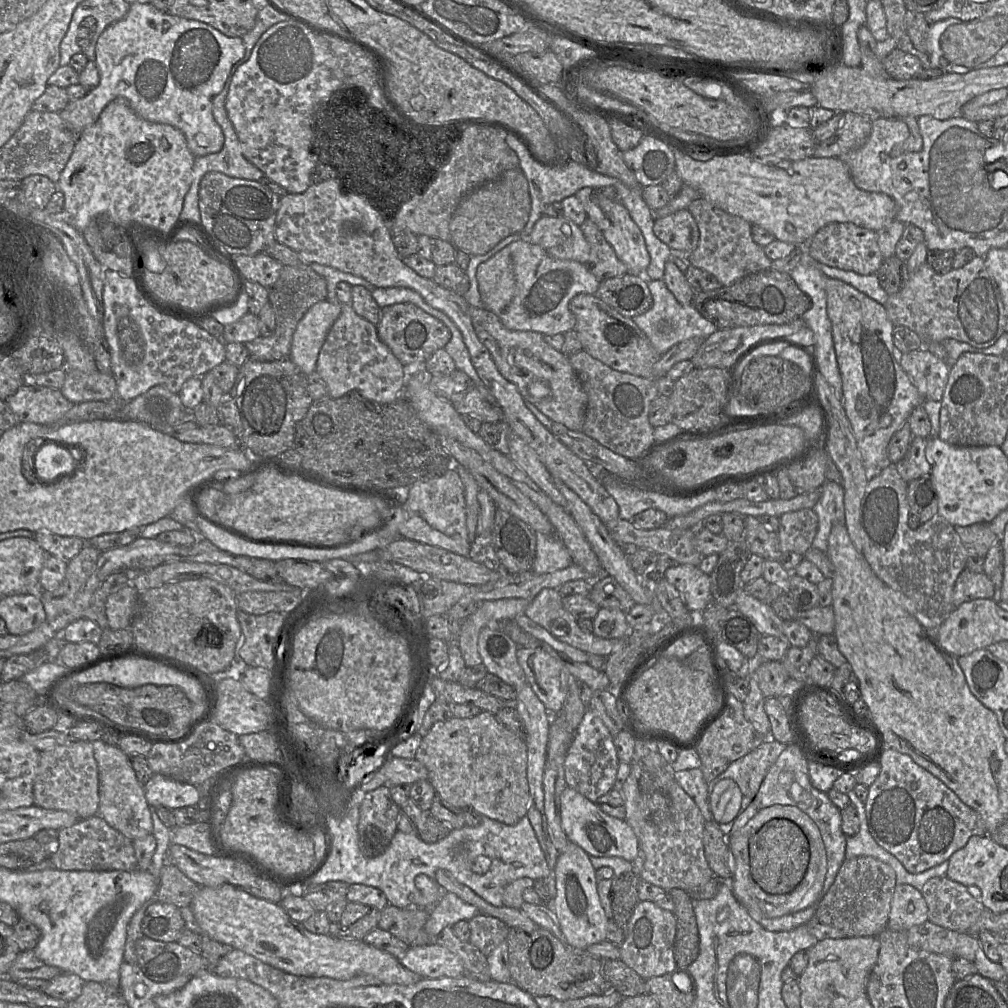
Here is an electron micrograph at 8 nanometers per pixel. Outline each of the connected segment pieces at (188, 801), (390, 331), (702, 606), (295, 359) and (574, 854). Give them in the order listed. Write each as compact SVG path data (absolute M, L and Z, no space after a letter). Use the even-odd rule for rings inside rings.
M153 774L144 785L144 790L147 803L151 808L163 806L174 810L181 807L196 807L200 802L197 786L161 774Z
M399 303L380 308L380 320L376 329L379 339L403 366L420 371L433 353L444 349L451 338L449 329L441 321L411 303Z
M677 564L667 569L664 578L679 591L693 614L701 614L712 603L711 577L698 566Z
M320 301L298 322L289 358L304 375L308 376L316 370L319 352L330 328L340 315L341 307L338 301Z
M569 840L565 849L559 853L555 867L556 896L553 900L553 910L568 945L577 951L585 951L588 946L606 940L608 919L597 892L596 869L589 857L586 851Z

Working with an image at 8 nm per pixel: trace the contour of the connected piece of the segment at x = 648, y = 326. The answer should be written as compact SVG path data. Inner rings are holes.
M663 279L648 280L648 288L650 290L653 305L645 313L635 316L633 321L644 332L654 349L663 355L672 346L691 339L706 339L715 331L717 327L709 320L704 318L694 307L693 304L682 305L674 295L669 291Z

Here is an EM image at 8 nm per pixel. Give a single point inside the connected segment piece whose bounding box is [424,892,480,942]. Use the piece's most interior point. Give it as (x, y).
(451, 909)

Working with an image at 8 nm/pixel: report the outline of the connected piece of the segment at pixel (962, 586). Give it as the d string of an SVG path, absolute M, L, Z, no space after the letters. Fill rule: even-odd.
M964 569L957 577L952 591L954 608L964 602L979 598L994 598L998 601L998 594L994 584L984 573L974 573Z

